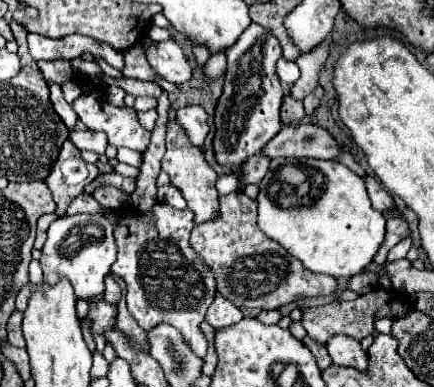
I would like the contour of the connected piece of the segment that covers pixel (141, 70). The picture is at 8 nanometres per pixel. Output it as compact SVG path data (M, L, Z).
M137 42L137 46L129 48L123 52L125 56L125 68L123 68L123 76L127 78L135 78L145 81L153 81L157 78L157 74L153 72L153 68L149 66L145 52L143 52L143 42Z

